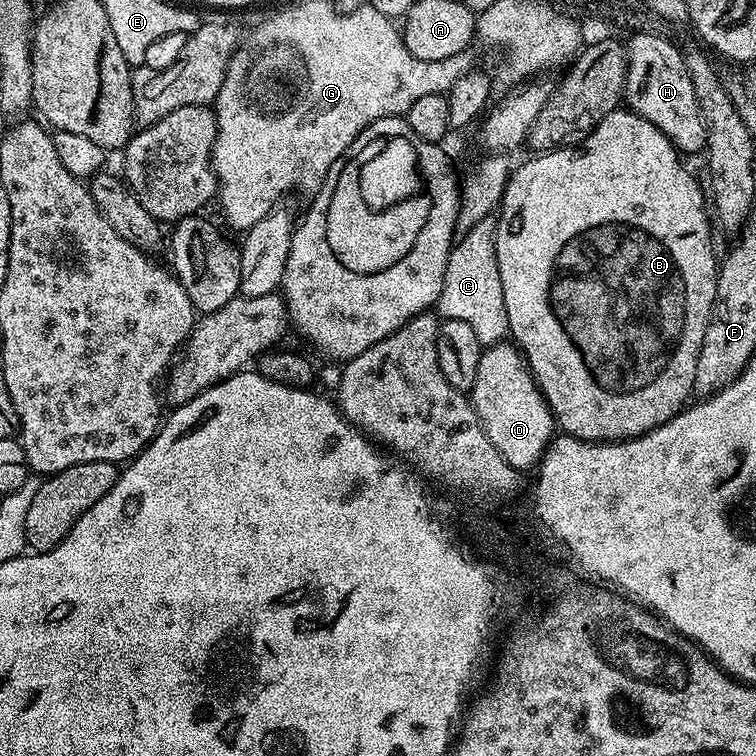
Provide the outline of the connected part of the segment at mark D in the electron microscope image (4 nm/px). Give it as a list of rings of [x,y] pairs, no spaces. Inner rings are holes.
[[[496,343],[481,351],[470,399],[486,438],[494,442],[505,462],[517,470],[535,469],[554,439],[554,421],[536,385],[536,377],[528,371],[523,355],[511,343]]]

